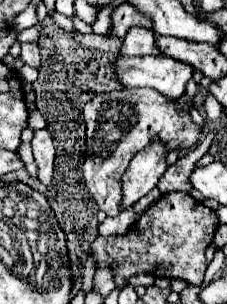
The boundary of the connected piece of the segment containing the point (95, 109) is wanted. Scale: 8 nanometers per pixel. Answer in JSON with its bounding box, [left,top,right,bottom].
[83,88,201,216]

